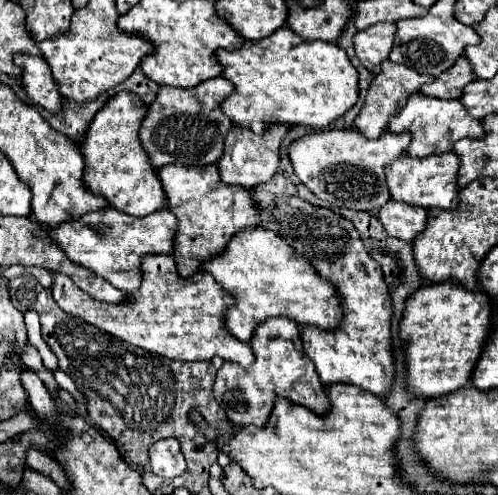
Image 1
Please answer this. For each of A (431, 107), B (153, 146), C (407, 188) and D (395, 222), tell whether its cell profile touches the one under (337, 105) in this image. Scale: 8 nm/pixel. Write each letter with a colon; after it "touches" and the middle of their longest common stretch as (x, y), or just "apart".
A: apart
B: touches (225, 98)
C: apart
D: apart

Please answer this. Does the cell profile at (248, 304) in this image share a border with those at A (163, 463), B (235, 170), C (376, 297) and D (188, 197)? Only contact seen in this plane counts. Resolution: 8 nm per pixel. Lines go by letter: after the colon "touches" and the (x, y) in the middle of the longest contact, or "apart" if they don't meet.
A: apart
B: apart
C: touches (320, 278)
D: touches (226, 243)

